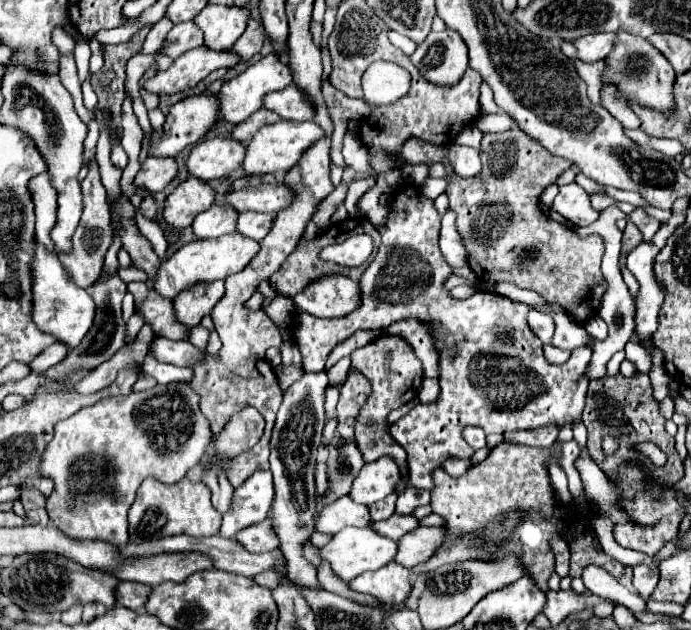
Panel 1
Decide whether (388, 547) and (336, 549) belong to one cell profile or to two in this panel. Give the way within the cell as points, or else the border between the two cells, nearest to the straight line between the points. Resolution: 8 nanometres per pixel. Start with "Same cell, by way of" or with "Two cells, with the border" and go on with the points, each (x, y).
Same cell, by way of (374, 544), (341, 550)

